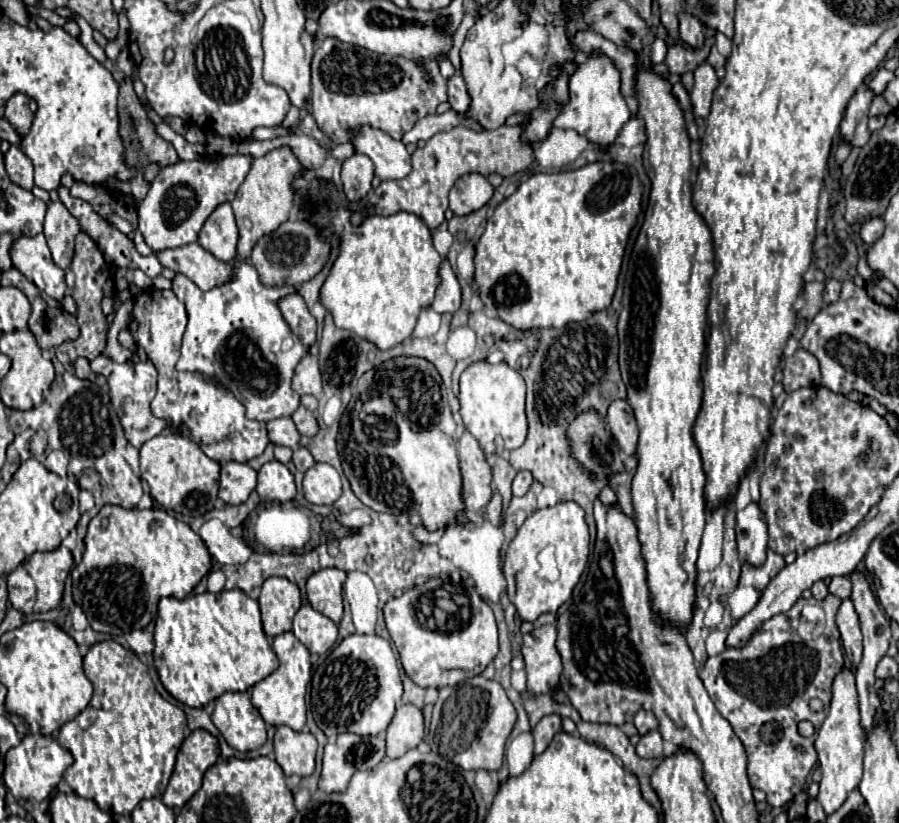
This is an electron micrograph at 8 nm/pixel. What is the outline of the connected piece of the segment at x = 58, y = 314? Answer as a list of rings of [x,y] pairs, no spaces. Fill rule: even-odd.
[[[58,306],[54,308],[46,308],[42,310],[42,314],[34,314],[30,320],[30,332],[36,336],[40,348],[54,348],[66,340],[76,340],[78,336],[78,326],[72,318],[72,322],[68,322],[66,312]]]

